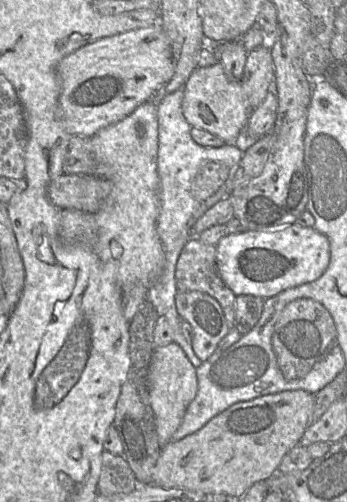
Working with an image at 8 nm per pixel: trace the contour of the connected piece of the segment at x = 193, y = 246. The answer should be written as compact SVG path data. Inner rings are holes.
M197 237L189 238L178 257L175 279L177 291L200 291L216 299L223 310L227 324L229 327L233 327L236 295L226 286L218 274L216 245L204 244Z

